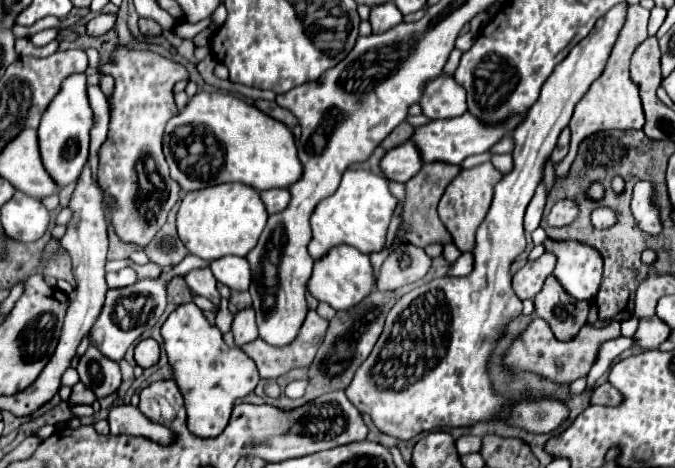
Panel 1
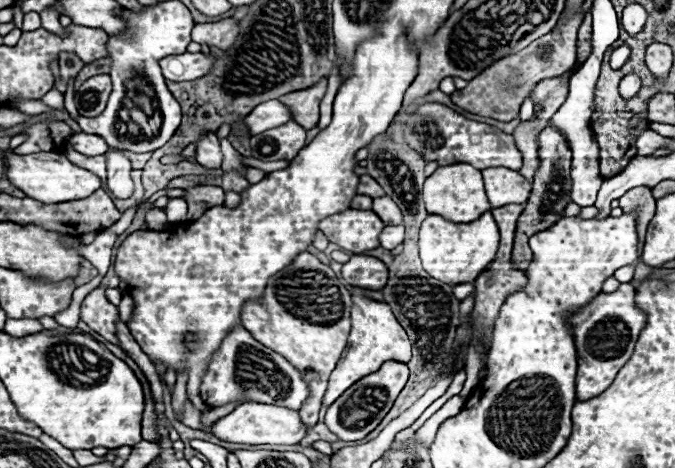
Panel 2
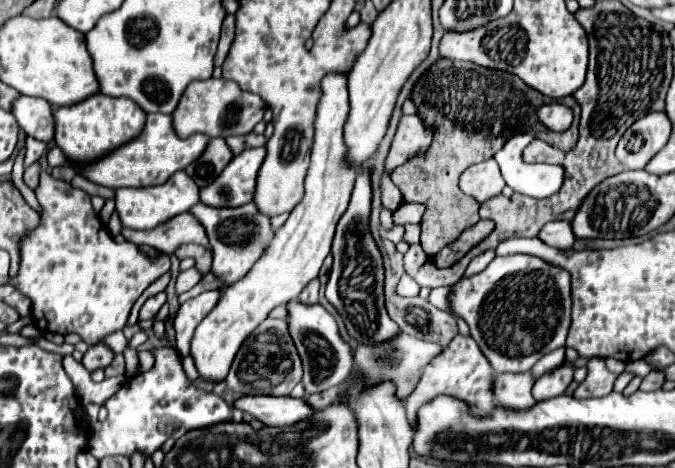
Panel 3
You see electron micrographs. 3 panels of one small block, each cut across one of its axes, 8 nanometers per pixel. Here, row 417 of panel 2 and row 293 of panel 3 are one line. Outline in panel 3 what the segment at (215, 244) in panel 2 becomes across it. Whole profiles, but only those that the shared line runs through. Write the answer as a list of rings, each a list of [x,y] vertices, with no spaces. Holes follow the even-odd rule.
[[[222,290],[206,291],[202,296],[196,296],[188,302],[184,302],[176,314],[174,328],[176,328],[176,348],[180,356],[188,356],[190,340],[196,330],[196,326],[202,322],[202,318],[208,316],[208,312],[218,304],[222,296]]]

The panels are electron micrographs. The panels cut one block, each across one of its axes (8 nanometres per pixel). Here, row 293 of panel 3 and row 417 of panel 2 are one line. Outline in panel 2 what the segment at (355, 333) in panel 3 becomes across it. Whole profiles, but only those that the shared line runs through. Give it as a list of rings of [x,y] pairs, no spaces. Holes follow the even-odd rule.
[[[394,360],[384,362],[378,372],[368,374],[366,378],[360,378],[328,408],[326,426],[330,428],[332,434],[336,434],[340,440],[346,440],[346,442],[364,438],[382,422],[382,418],[388,414],[388,410],[394,404],[394,398],[402,392],[402,386],[406,382],[408,382],[408,366],[404,362],[394,362]]]

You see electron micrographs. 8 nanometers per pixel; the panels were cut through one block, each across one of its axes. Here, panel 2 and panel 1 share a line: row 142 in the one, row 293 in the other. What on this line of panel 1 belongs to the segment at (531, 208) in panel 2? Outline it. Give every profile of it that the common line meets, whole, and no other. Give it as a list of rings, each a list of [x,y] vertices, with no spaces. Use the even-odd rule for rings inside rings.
[[[548,276],[544,282],[544,288],[534,298],[536,304],[536,316],[546,320],[558,340],[572,340],[578,330],[586,324],[590,304],[574,300],[562,284]]]

